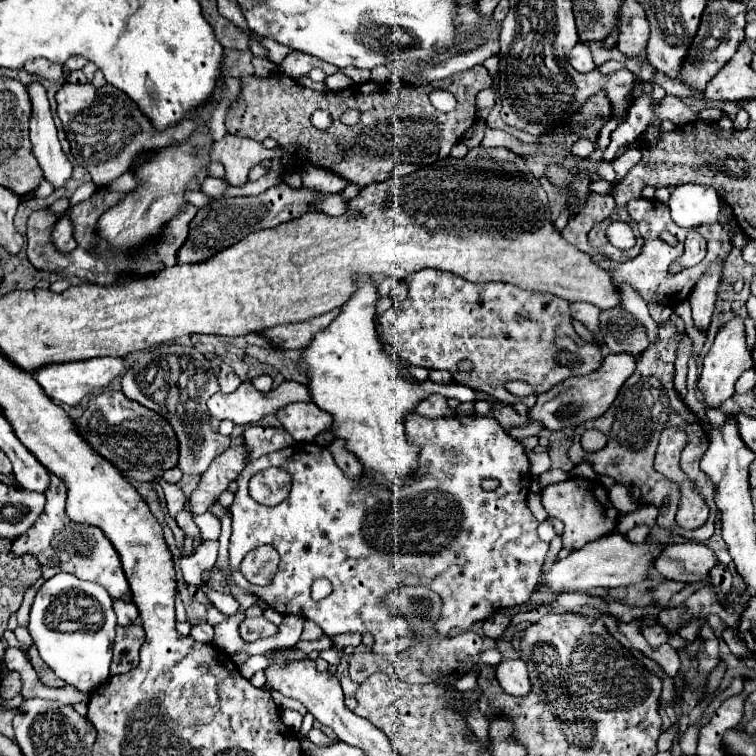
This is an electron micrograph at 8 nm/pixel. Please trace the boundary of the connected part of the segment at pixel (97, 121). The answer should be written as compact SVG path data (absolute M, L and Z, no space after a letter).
M64 83L56 93L58 117L62 119L66 137L70 141L72 155L78 165L82 165L96 185L104 185L122 173L126 173L136 155L142 151L158 149L170 145L172 141L186 141L196 127L192 121L184 121L178 125L178 131L170 127L170 131L158 131L152 121L140 111L140 107L120 89L112 85L104 85L96 89L92 83L72 85Z

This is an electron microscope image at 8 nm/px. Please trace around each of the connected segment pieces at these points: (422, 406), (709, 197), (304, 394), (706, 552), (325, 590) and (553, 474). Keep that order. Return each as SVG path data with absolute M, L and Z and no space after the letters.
M434 393L428 395L426 399L422 399L414 407L414 411L420 413L420 415L424 415L424 417L432 417L432 419L436 419L436 417L448 417L452 413L448 409L448 405L446 405L446 399L442 395L434 395Z
M686 183L672 191L668 207L672 211L672 221L678 223L678 227L692 229L718 221L720 197L710 185Z
M244 381L234 393L228 393L228 395L216 393L216 395L212 395L208 399L208 411L210 411L210 417L214 417L214 419L230 419L238 425L252 425L258 419L262 419L264 415L276 413L278 409L284 409L286 405L296 403L296 401L312 401L308 385L296 383L296 381L284 381L278 389L272 389L270 393L260 393L250 381Z
M682 543L682 545L664 545L660 557L654 559L654 569L674 581L692 583L706 579L710 569L716 565L714 553L702 543Z
M316 579L312 585L312 599L319 601L332 592L332 585L326 579Z
M548 469L548 471L544 471L540 475L540 485L546 487L548 483L556 483L556 481L564 481L564 479L568 479L566 471L562 471L562 469Z

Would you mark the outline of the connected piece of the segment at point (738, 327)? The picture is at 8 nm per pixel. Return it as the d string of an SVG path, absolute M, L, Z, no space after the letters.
M734 315L728 323L724 323L710 347L710 351L706 353L704 357L704 363L702 363L702 373L700 373L700 379L698 379L698 389L702 391L706 403L710 407L716 407L720 405L722 401L726 401L728 397L732 397L734 393L734 383L736 379L746 371L746 369L752 369L754 365L754 359L746 347L746 331L744 331L744 321L742 317Z

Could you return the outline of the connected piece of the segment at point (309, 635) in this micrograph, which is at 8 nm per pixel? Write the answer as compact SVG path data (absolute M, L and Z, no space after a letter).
M306 621L304 623L304 631L302 631L302 635L300 635L300 639L306 639L306 641L314 641L314 639L320 639L324 635L324 631L316 625L316 623L312 623L312 621Z

